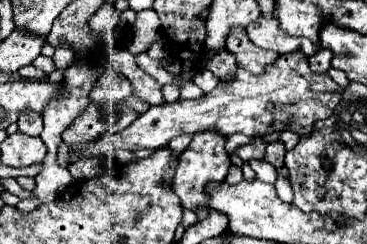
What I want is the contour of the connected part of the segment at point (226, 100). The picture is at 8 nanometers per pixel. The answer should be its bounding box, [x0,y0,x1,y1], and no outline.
[71,52,341,160]

